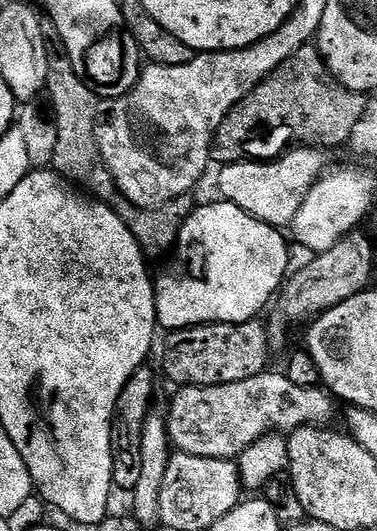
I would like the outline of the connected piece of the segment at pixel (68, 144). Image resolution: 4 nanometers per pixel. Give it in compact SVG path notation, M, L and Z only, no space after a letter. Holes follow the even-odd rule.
M53 53L48 59L48 85L47 93L52 93L52 110L56 131L58 132L58 148L54 152L54 160L51 169L57 174L67 178L73 186L83 193L93 197L98 202L104 202L111 206L118 216L124 218L124 223L132 229L138 244L143 248L149 259L155 260L159 254L164 254L175 247L180 230L184 222L192 215L194 202L191 197L177 198L169 202L167 206L144 210L141 206L134 205L126 195L118 188L110 168L104 162L102 152L98 148L96 139L96 123L98 121L98 95L92 87L77 76L72 67L72 61L63 53ZM56 113L56 114L55 114Z

